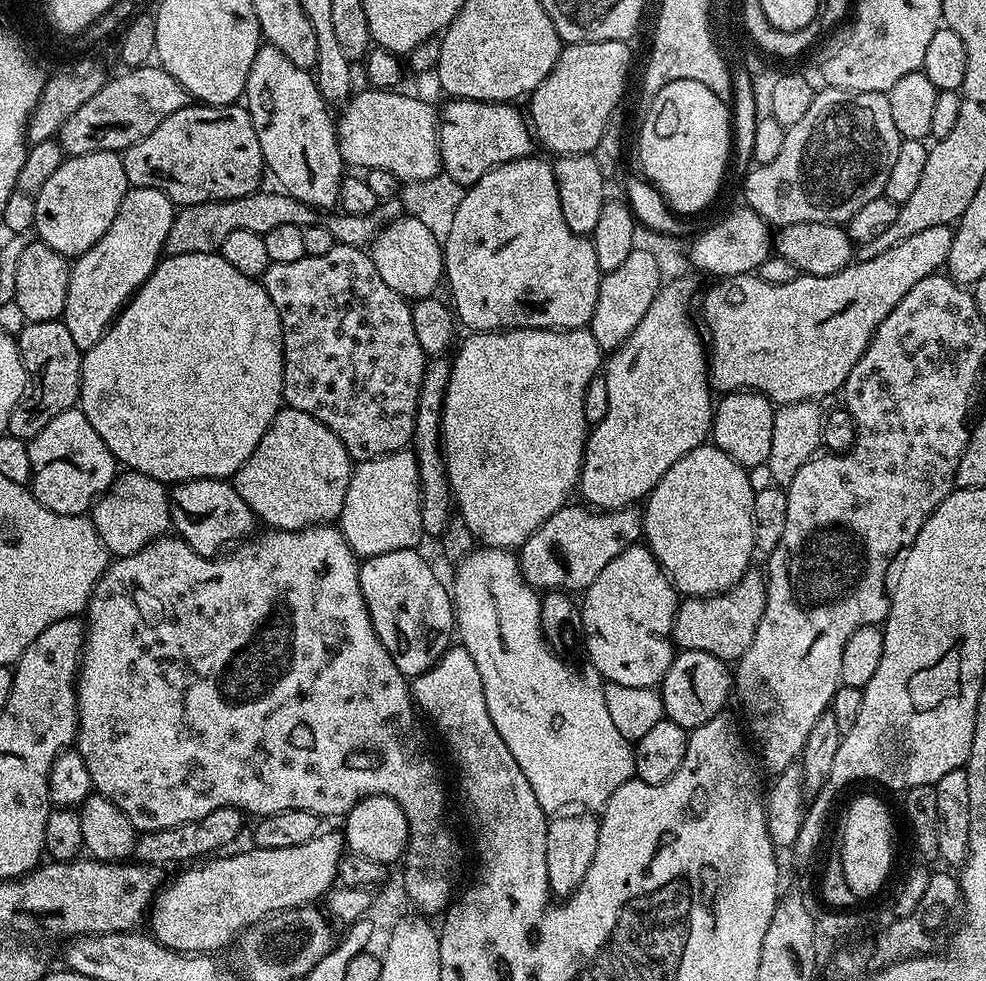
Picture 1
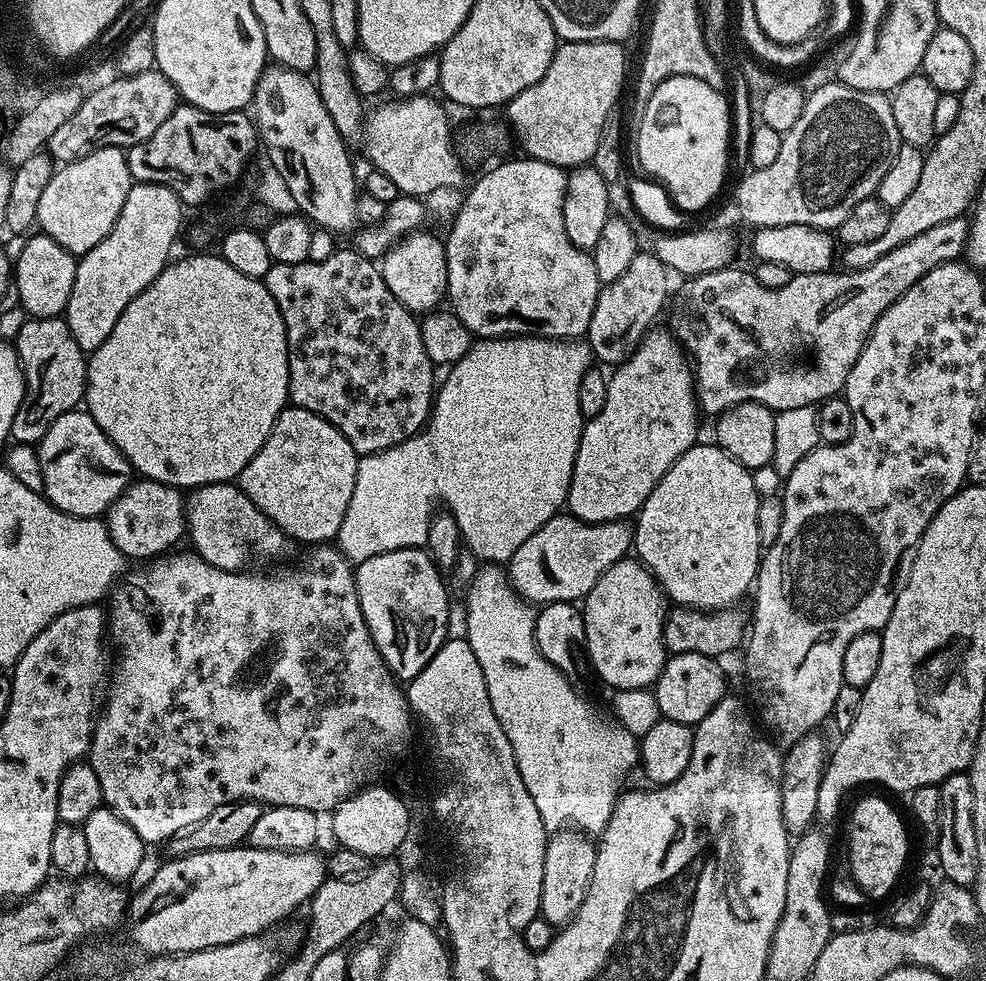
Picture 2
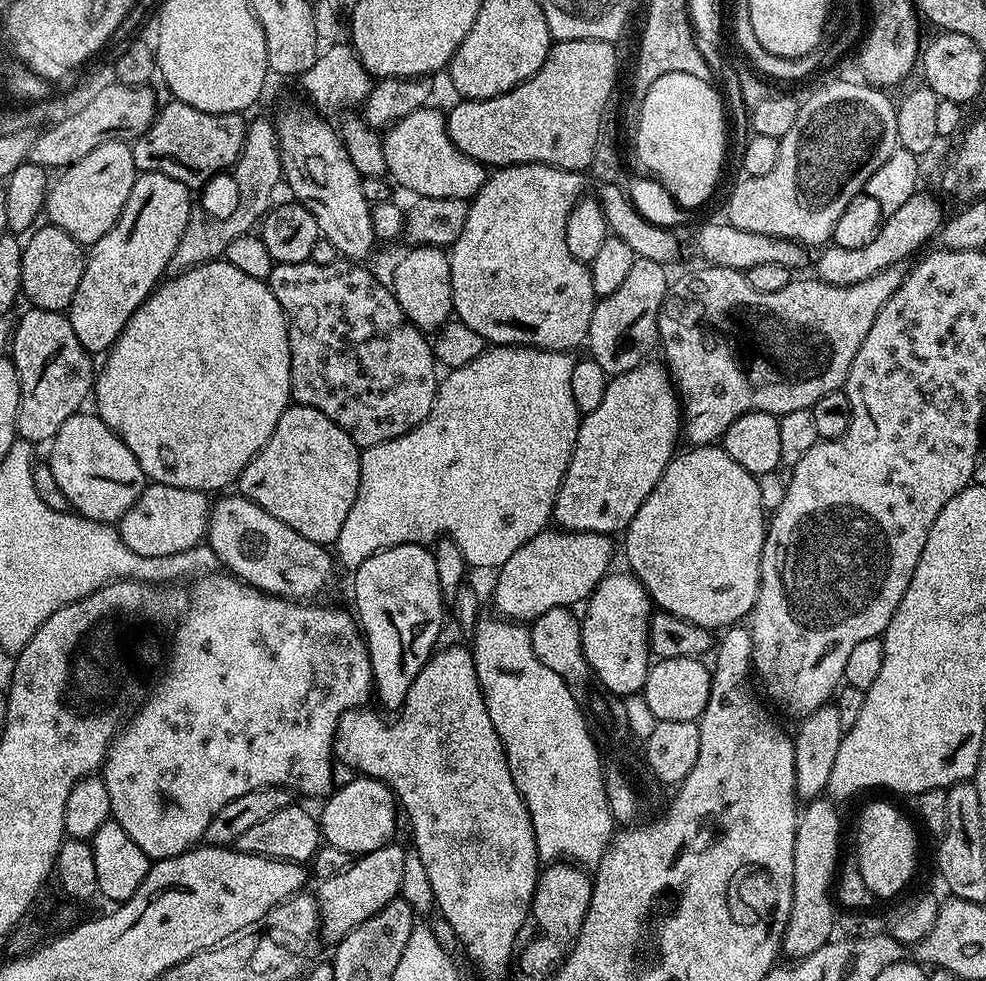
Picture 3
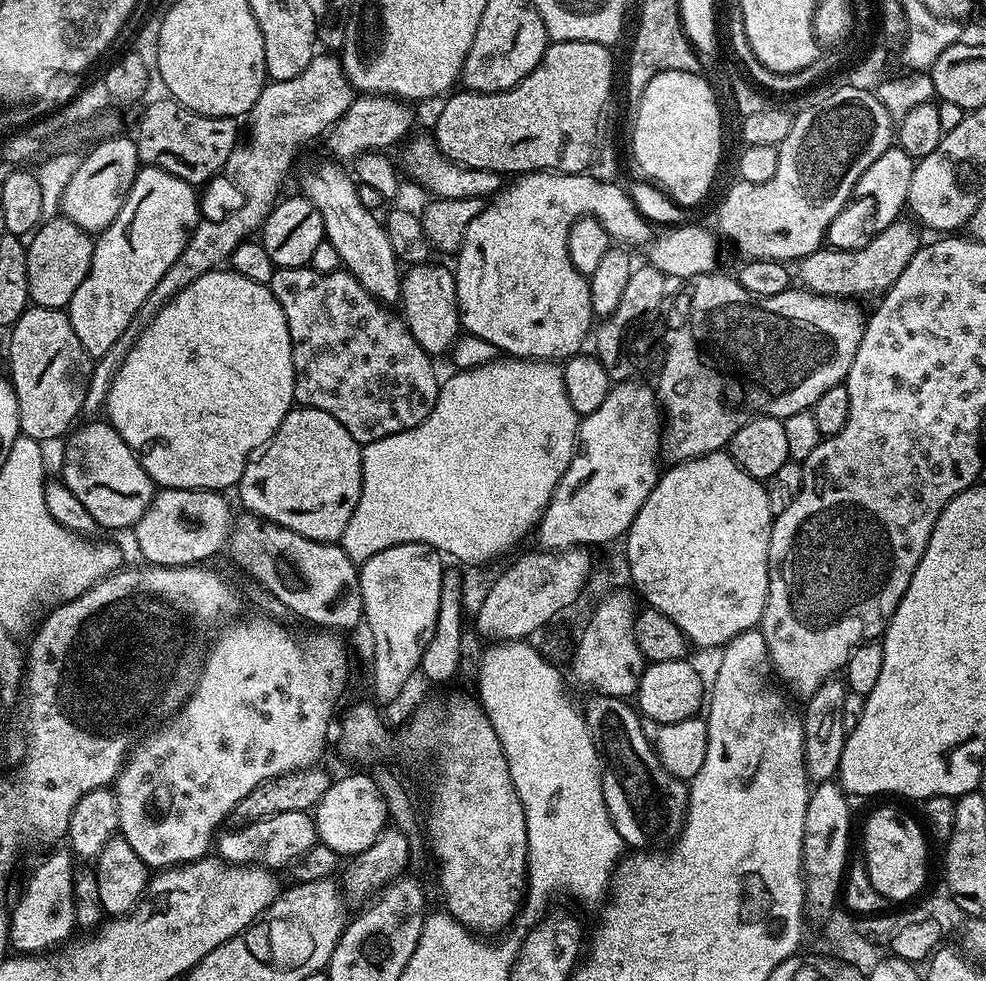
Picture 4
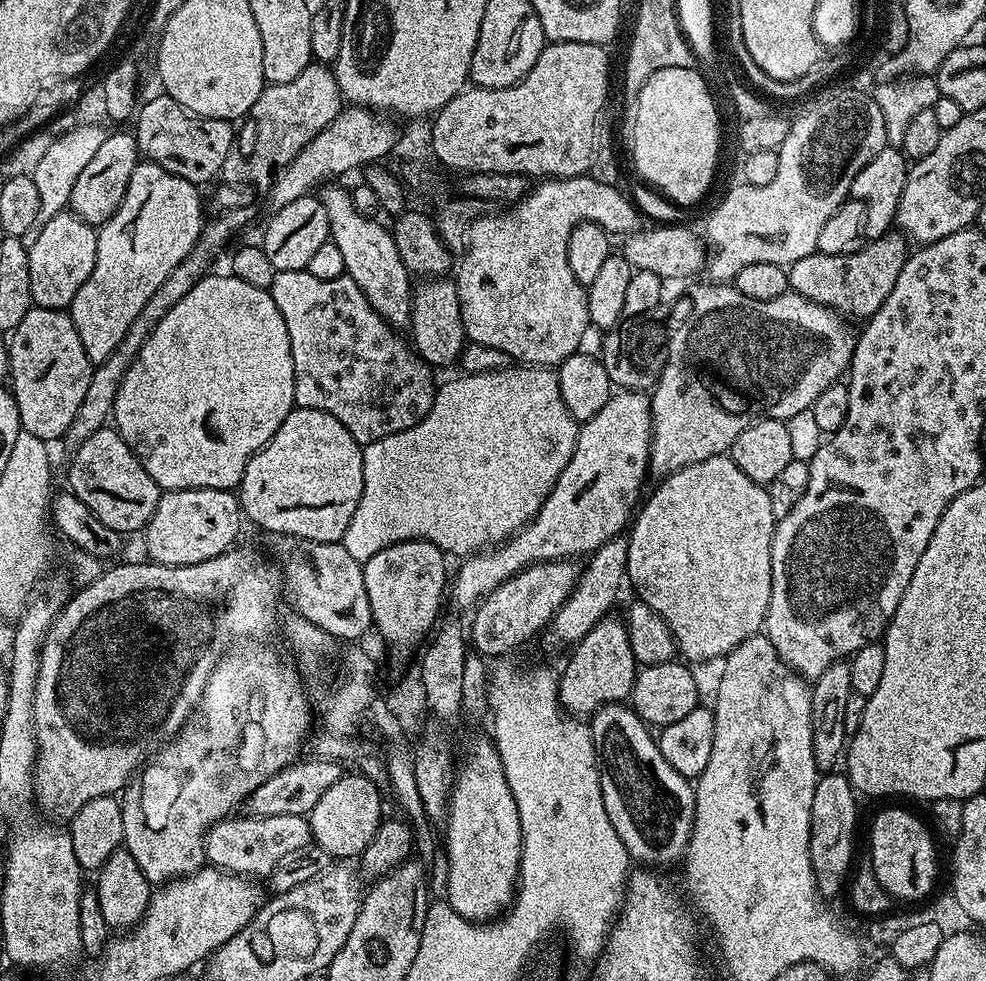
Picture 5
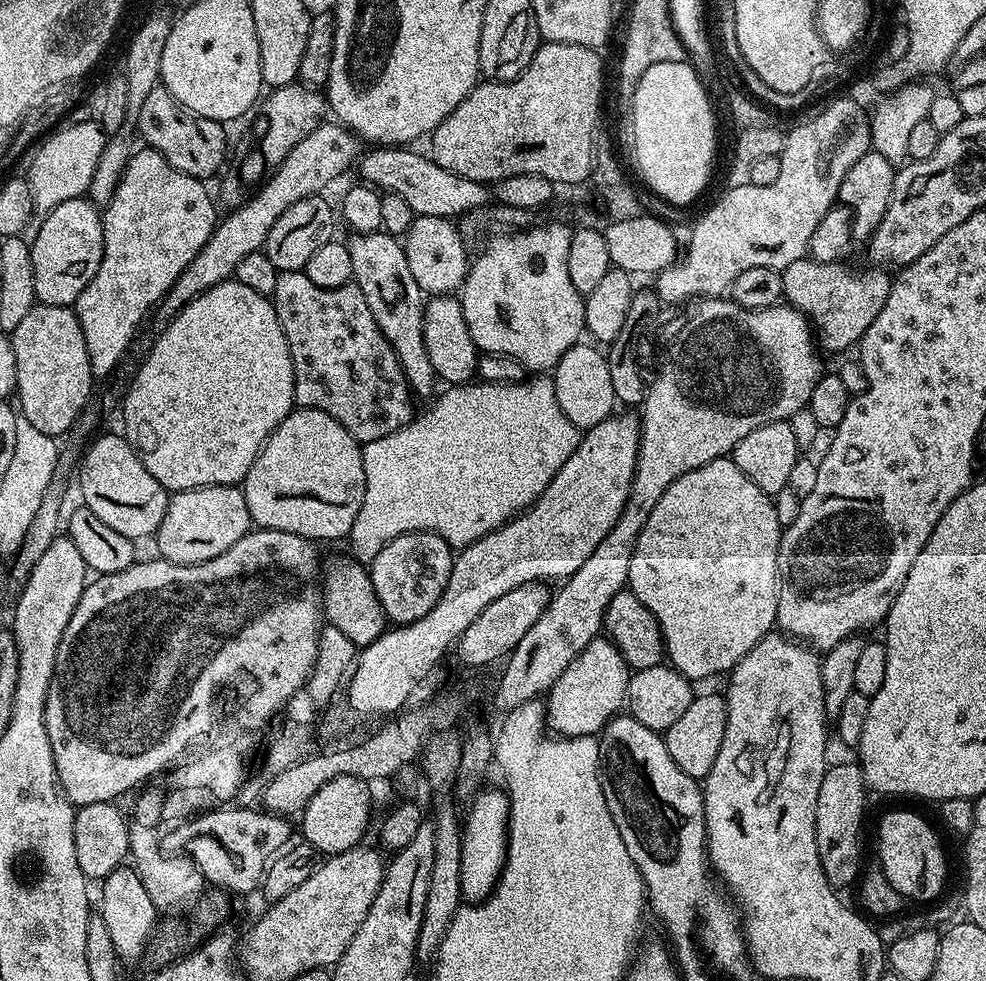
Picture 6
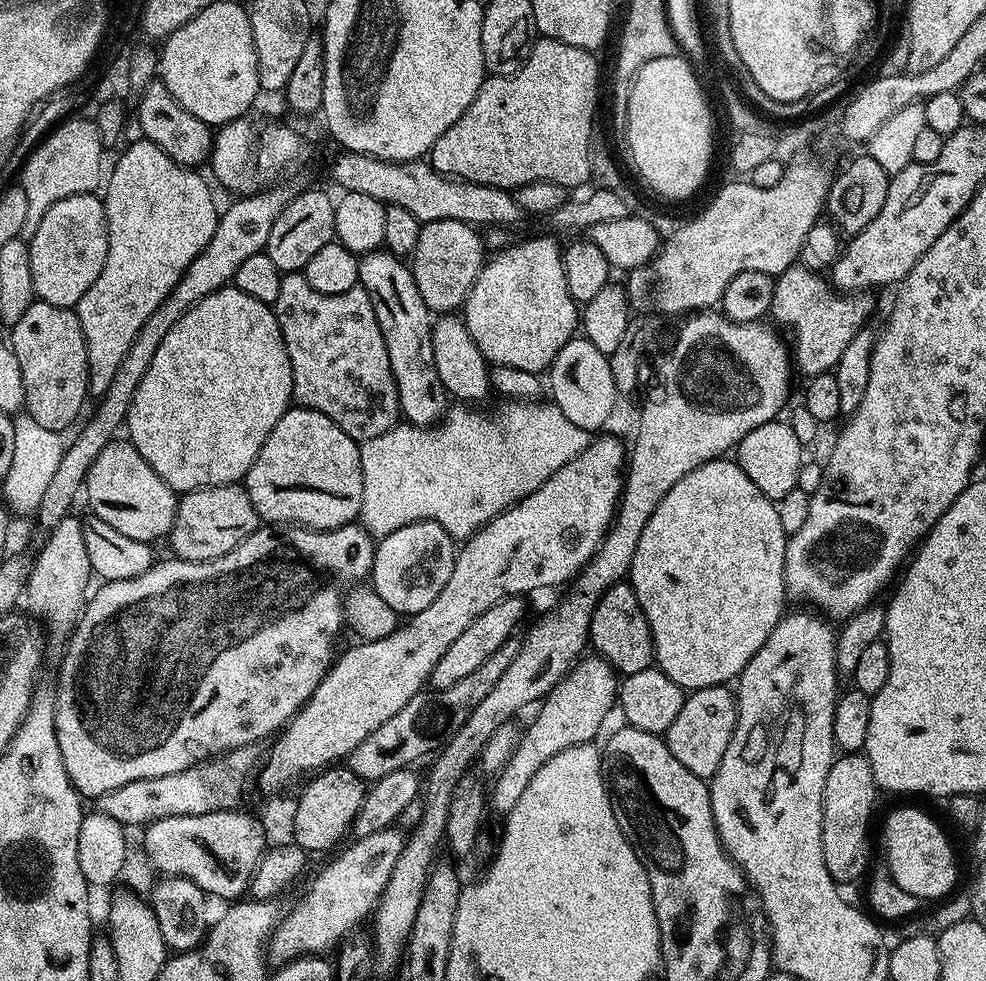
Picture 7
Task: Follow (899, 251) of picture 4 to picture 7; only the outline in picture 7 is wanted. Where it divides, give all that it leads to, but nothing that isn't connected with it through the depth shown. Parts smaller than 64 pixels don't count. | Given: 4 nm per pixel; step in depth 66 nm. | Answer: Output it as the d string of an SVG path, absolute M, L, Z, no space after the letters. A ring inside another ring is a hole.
M799 262L775 277L775 282L770 316L777 320L775 323L781 329L789 328L796 335L790 340L795 371L799 375L801 372L804 378L833 371L846 346L850 346L860 329L869 323L868 319L872 316L871 295L868 292L841 294L821 273L812 272Z

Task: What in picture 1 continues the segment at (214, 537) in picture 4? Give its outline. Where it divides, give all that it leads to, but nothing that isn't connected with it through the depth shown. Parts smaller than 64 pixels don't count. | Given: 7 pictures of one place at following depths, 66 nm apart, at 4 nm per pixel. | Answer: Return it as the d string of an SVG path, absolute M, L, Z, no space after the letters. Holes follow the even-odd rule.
M124 470L97 498L90 509L90 519L94 530L98 530L98 538L102 538L113 557L138 554L147 544L160 539L172 528L168 493L169 489L160 480L141 472Z

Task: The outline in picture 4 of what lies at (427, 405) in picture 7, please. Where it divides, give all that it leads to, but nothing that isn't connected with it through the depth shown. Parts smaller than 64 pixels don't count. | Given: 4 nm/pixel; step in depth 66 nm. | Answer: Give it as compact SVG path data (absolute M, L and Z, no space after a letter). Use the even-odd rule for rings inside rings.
M327 159L305 166L300 176L299 191L322 214L325 237L332 243L334 250L338 250L341 265L356 277L356 281L375 300L385 306L395 305L400 298L401 277L398 272L396 276L398 257L390 246L388 229L381 217L380 220L376 217L379 215L375 211L362 206L362 198L358 198L357 181L350 175L349 169L335 159Z

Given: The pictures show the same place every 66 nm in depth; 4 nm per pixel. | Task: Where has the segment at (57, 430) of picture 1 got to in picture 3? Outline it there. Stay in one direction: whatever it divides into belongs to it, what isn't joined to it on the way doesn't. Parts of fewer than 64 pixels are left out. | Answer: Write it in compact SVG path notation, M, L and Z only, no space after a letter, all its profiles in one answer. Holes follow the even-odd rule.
M81 410L66 418L56 437L50 441L50 448L52 453L46 456L46 462L50 470L54 470L54 482L58 482L62 494L66 494L69 505L88 520L115 525L144 492L146 477L142 466L138 466L138 458L134 458L126 442L122 442L122 438L118 438L118 434L114 434L114 430L110 430L110 426L106 426L106 422L102 422L99 416L91 411Z

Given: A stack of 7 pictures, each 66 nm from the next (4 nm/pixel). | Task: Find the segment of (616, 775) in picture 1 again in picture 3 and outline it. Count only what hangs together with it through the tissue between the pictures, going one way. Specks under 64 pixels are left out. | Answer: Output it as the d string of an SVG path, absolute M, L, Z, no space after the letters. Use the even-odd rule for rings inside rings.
M495 619L479 621L470 642L470 651L490 722L494 722L494 730L498 730L510 774L514 776L514 786L518 786L532 819L537 857L544 862L575 862L580 866L595 866L603 858L614 835L614 821L604 789L604 768L602 760L600 764L600 752L596 749L597 741L584 718L584 711L578 702L574 702L564 679L554 674L550 666L542 666L542 662L538 662L531 631L523 623Z

